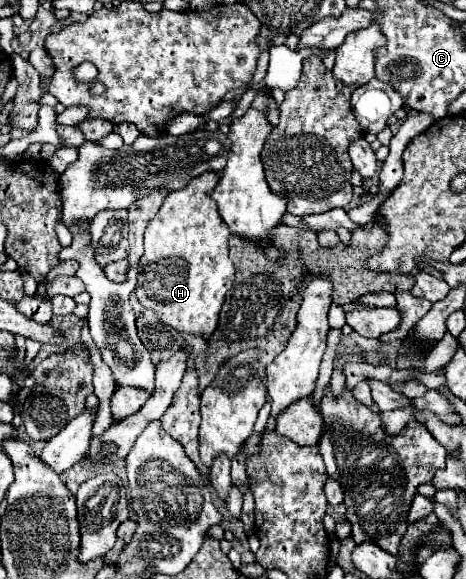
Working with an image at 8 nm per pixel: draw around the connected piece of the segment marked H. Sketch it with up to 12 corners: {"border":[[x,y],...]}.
{"border":[[207,171],[145,229],[141,305],[203,339],[235,279]]}

